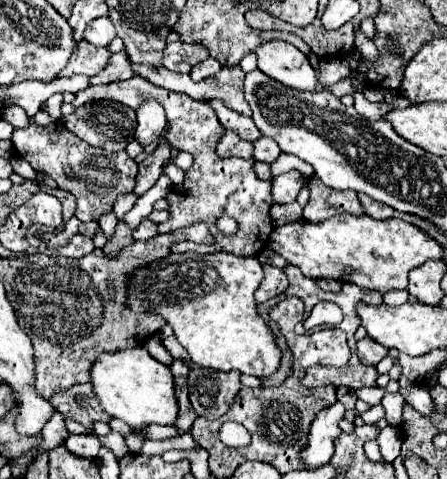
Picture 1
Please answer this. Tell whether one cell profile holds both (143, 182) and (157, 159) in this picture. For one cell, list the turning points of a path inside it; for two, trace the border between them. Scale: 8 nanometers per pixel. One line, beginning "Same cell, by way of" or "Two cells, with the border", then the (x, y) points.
Same cell, by way of (150, 171)

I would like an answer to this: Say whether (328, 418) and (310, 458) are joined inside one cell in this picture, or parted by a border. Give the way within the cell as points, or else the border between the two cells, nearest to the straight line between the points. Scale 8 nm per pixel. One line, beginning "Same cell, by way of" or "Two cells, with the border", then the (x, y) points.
Same cell, by way of (317, 438)

